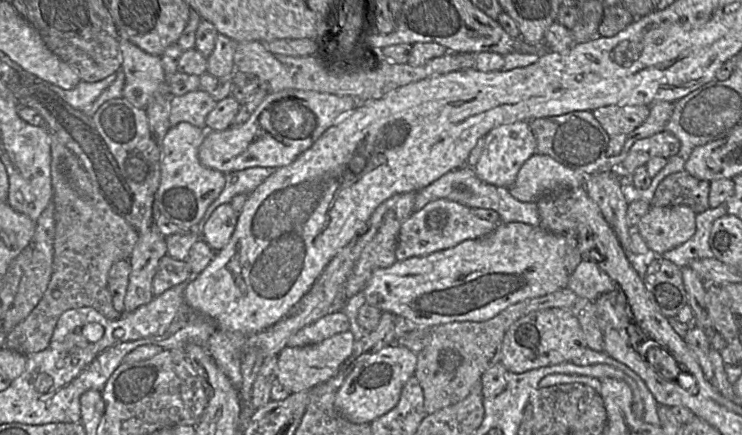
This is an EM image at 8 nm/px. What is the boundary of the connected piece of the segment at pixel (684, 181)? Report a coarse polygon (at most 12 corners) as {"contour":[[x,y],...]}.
{"contour":[[685,170],[665,177],[651,206],[709,206],[710,182]]}

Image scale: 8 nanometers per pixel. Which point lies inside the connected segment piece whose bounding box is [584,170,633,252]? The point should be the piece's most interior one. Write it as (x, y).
(605, 188)

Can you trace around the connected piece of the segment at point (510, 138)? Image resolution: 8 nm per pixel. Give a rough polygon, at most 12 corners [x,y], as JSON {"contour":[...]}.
{"contour":[[527,121],[485,135],[473,169],[482,181],[512,185],[537,152]]}

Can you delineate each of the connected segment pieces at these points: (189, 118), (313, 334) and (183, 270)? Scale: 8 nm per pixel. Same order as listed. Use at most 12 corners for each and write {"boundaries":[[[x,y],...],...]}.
{"boundaries":[[[198,89],[172,96],[170,126],[206,128],[217,102]],[[333,312],[301,328],[287,346],[316,344],[349,328],[347,315]],[[164,255],[153,279],[153,295],[193,275],[186,260]]]}

